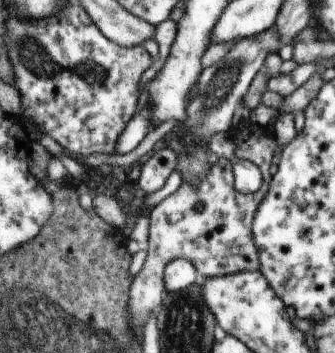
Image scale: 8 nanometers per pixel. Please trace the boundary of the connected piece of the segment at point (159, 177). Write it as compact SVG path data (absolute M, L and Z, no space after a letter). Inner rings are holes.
M169 148L155 151L140 167L138 186L146 194L163 187L169 173L176 169L176 153Z

